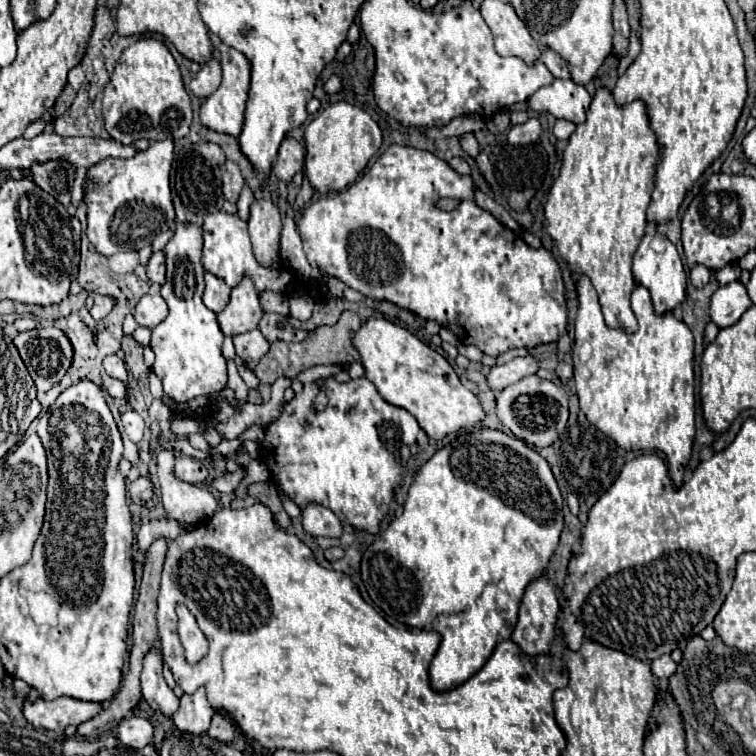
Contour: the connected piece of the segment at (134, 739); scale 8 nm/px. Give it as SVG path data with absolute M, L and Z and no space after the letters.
M128 717L122 719L118 725L118 739L132 749L142 749L152 743L152 725L148 719L142 717Z

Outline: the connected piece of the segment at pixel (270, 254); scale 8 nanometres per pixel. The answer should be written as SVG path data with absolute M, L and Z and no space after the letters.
M256 199L250 207L250 239L256 261L264 267L280 267L280 231L282 221L278 207L272 201Z

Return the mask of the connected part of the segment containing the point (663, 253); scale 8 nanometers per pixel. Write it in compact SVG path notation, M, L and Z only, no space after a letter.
M660 233L646 235L642 239L642 243L634 255L632 273L634 273L636 283L642 283L644 287L648 287L656 311L672 311L686 297L686 273L682 267L682 259L680 259L674 243L666 237L662 237Z

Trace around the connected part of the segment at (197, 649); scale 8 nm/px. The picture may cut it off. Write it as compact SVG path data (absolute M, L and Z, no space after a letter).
M178 607L178 619L178 635L182 639L186 659L190 659L190 663L196 663L208 651L206 637L202 635L200 627L194 623L194 617L190 615L190 611L186 611L186 607Z

